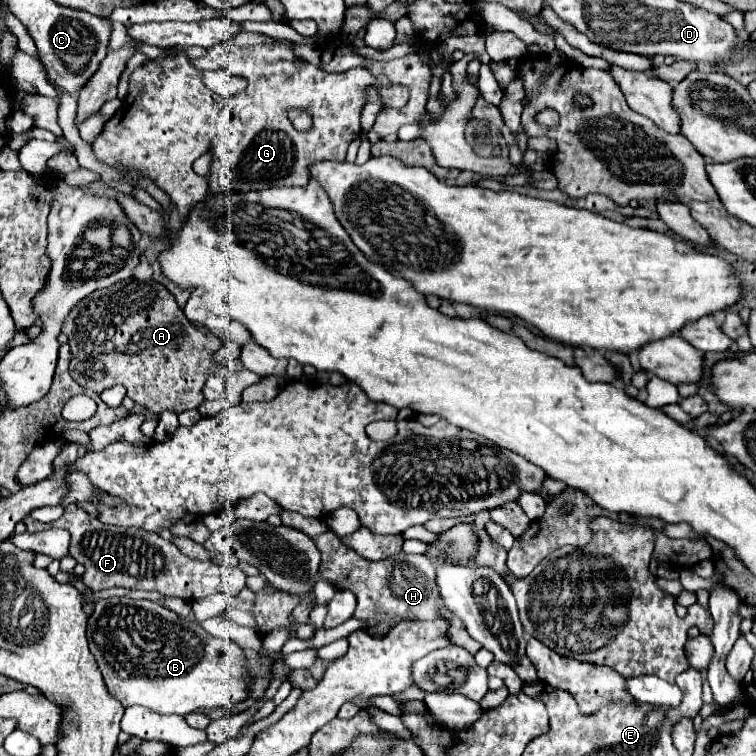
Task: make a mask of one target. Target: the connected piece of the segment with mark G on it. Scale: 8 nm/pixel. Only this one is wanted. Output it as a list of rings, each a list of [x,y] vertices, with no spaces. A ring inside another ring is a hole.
[[[281,41],[277,45],[255,45],[255,47],[239,47],[235,43],[219,43],[205,51],[203,57],[191,59],[195,69],[219,69],[225,67],[231,73],[243,77],[247,81],[247,89],[235,97],[233,107],[233,123],[227,129],[227,133],[221,133],[215,137],[211,145],[213,163],[209,169],[209,191],[211,193],[225,193],[225,191],[261,191],[269,187],[283,187],[283,185],[307,185],[309,181],[309,167],[317,161],[345,161],[347,147],[353,139],[359,137],[359,117],[367,103],[368,87],[375,87],[379,93],[379,99],[385,107],[403,107],[409,99],[409,89],[399,87],[399,83],[391,83],[384,86],[375,76],[363,68],[353,68],[339,74],[313,73],[313,67],[309,63],[303,63],[299,69],[295,65],[295,55],[291,51],[291,45],[287,41]],[[289,109],[303,109],[309,111],[313,119],[313,127],[307,133],[299,133],[293,123],[289,121],[287,111]]]

